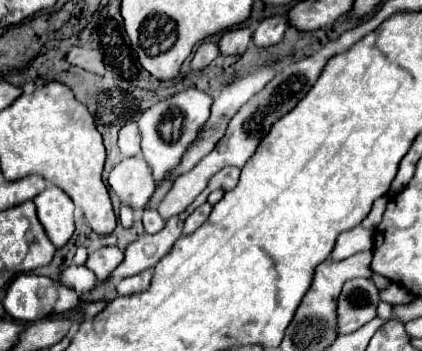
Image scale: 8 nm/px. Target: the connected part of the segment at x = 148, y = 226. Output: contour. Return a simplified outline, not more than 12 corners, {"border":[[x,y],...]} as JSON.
{"border":[[156,209],[143,212],[142,223],[146,234],[163,229],[165,221]]}

